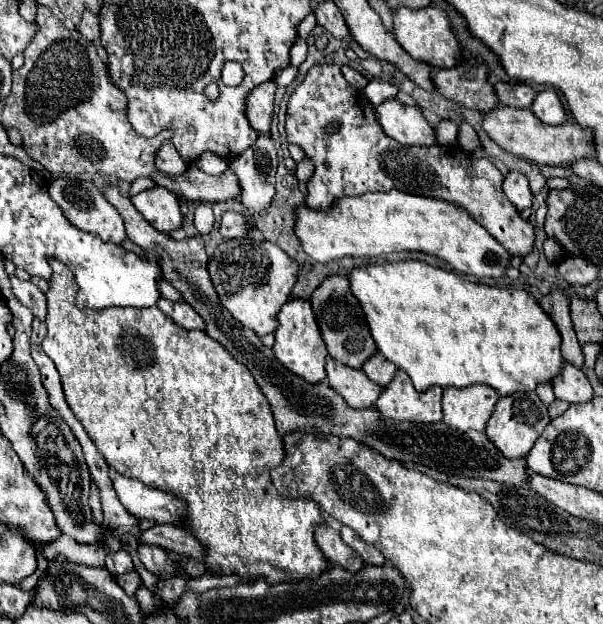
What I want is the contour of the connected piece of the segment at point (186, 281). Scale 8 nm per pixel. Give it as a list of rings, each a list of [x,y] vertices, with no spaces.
[[[116,187],[106,189],[106,199],[120,211],[124,223],[126,223],[126,233],[128,239],[138,245],[140,249],[154,249],[160,261],[160,269],[164,279],[182,295],[182,299],[204,317],[206,323],[206,333],[222,343],[232,357],[246,365],[250,373],[254,375],[256,383],[260,385],[260,391],[266,395],[276,429],[280,435],[288,431],[306,431],[306,433],[322,433],[322,435],[336,435],[336,437],[352,437],[378,453],[382,453],[388,459],[396,459],[400,463],[418,463],[430,469],[436,469],[446,475],[456,475],[456,477],[480,477],[488,481],[500,481],[508,485],[524,485],[528,481],[528,465],[526,459],[508,459],[504,457],[494,443],[478,431],[456,431],[450,429],[444,421],[438,423],[410,423],[410,421],[392,421],[384,419],[376,409],[348,409],[346,401],[328,385],[318,383],[310,385],[304,379],[296,377],[288,369],[284,369],[276,359],[272,349],[264,347],[260,337],[252,333],[250,329],[244,329],[222,305],[220,299],[214,291],[214,285],[210,281],[210,275],[206,271],[208,255],[204,251],[204,239],[202,235],[196,235],[192,239],[176,241],[170,235],[164,235],[156,231],[132,205],[130,199],[122,197]]]

